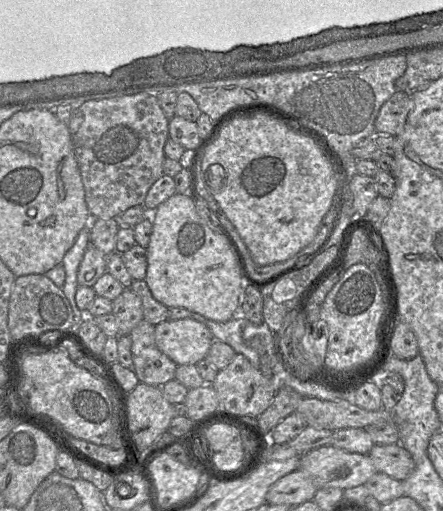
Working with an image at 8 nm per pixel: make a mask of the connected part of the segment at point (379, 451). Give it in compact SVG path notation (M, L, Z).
M399 443L390 445L375 444L368 455L377 472L403 481L414 470L414 461L410 453Z

